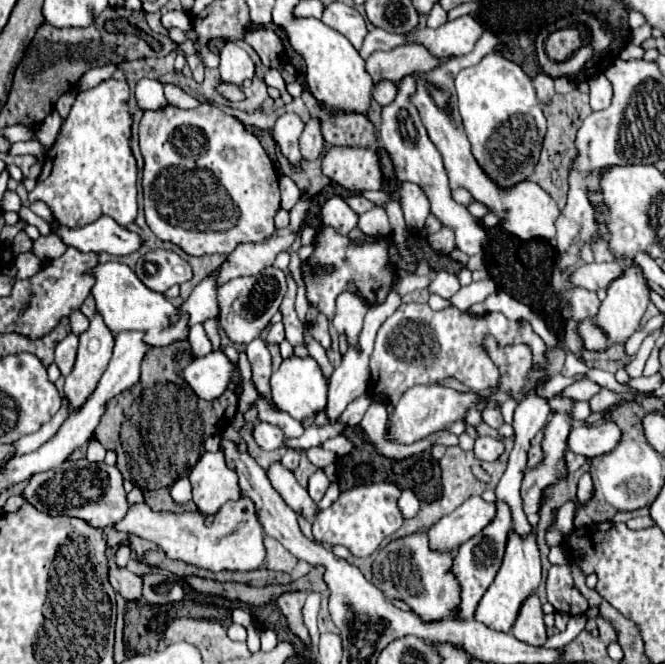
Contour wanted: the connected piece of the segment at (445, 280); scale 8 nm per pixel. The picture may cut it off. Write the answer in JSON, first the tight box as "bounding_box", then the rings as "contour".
{"bounding_box":[427,270,461,298],"contour":[[[439,270],[439,272],[435,272],[435,278],[431,280],[431,284],[427,286],[427,292],[437,294],[441,298],[451,298],[459,288],[461,286],[459,286],[459,280],[455,274]]]}

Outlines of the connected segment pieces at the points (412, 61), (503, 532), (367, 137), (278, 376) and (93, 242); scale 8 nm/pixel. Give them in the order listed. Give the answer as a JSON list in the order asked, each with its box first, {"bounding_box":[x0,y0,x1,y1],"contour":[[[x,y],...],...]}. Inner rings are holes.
[{"bounding_box":[365,44,445,86],"contour":[[[409,44],[409,46],[393,48],[389,52],[373,52],[365,60],[365,70],[369,72],[373,86],[375,86],[381,80],[399,82],[407,74],[429,72],[443,62],[445,60],[437,60],[435,56],[429,56],[427,48]]]},{"bounding_box":[453,500,511,620],"contour":[[[501,500],[497,502],[497,516],[493,520],[493,524],[489,524],[489,528],[483,528],[477,536],[473,536],[471,540],[467,540],[465,544],[459,546],[457,554],[455,554],[455,566],[453,572],[461,584],[461,604],[457,608],[457,618],[465,620],[471,618],[479,600],[483,598],[485,590],[489,588],[489,584],[493,582],[501,562],[503,562],[503,554],[505,554],[505,546],[507,546],[507,536],[511,532],[511,516],[509,516],[509,508],[505,508],[505,504],[501,504]]]},{"bounding_box":[321,112,377,148],"contour":[[[337,112],[321,124],[321,132],[331,146],[371,148],[377,142],[377,130],[363,112]]]},{"bounding_box":[271,356,327,420],"contour":[[[291,356],[281,362],[279,370],[271,376],[271,390],[273,390],[273,402],[287,414],[291,414],[295,420],[307,420],[315,412],[319,412],[325,406],[327,400],[327,378],[321,372],[319,364],[307,356]]]},{"bounding_box":[29,202,141,256],"contour":[[[33,202],[29,208],[39,218],[49,222],[51,232],[57,234],[65,246],[73,246],[81,252],[107,252],[115,256],[125,256],[141,246],[141,238],[135,232],[119,226],[109,216],[99,216],[95,222],[81,228],[67,228],[55,220],[51,208],[45,202]]]}]

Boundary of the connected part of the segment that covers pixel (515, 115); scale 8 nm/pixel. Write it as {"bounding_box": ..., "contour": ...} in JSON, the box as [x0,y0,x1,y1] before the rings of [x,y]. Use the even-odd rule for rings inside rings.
{"bounding_box":[455,52,545,188],"contour":[[[499,52],[487,54],[479,64],[463,68],[455,78],[455,88],[459,96],[459,112],[463,118],[463,128],[467,138],[471,138],[471,150],[477,164],[483,172],[499,186],[511,188],[535,172],[535,164],[541,154],[543,138],[545,138],[545,116],[541,106],[537,104],[533,80],[521,70],[519,64],[503,58]]]}

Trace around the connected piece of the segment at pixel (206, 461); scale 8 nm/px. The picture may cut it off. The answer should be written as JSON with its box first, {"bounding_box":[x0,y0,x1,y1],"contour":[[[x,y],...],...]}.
{"bounding_box":[191,452,241,516],"contour":[[[205,452],[197,466],[191,470],[193,502],[205,516],[213,516],[225,500],[237,500],[241,496],[239,478],[233,468],[225,462],[225,452]]]}

